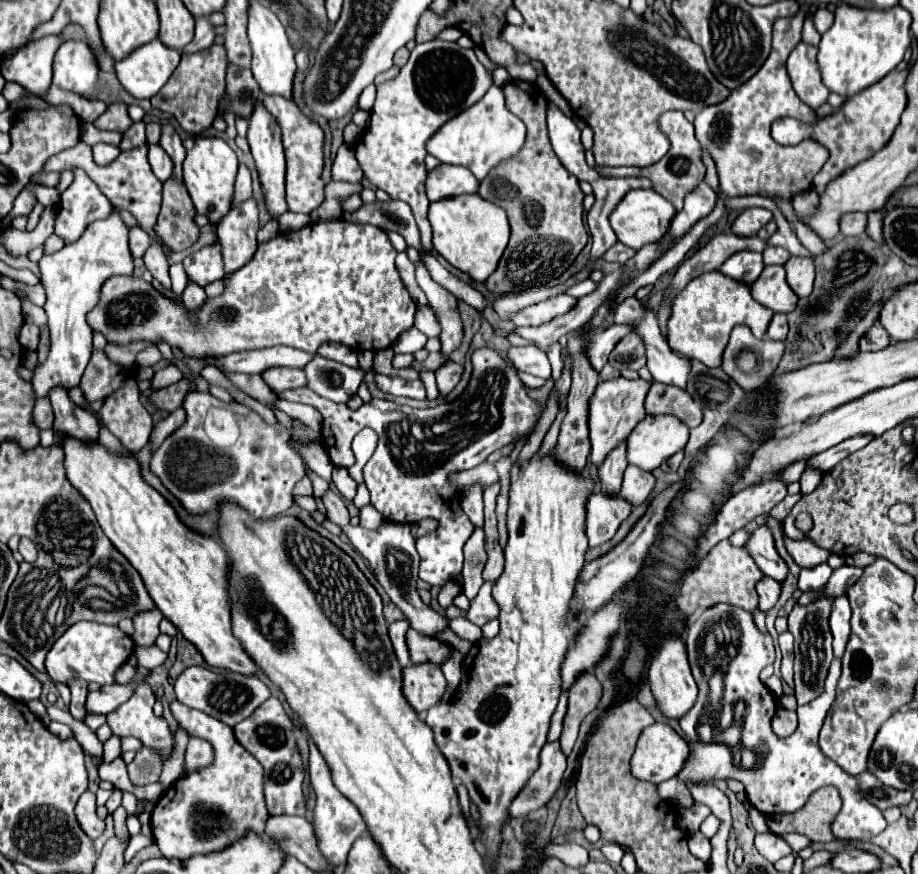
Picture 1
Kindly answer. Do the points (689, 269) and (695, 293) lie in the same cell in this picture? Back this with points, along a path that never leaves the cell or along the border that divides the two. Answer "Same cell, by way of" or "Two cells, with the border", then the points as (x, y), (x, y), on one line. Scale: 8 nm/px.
Two cells, with the border (667, 339), (668, 320), (672, 315), (673, 303), (676, 301), (676, 298), (684, 292), (694, 278), (706, 272), (719, 271)

